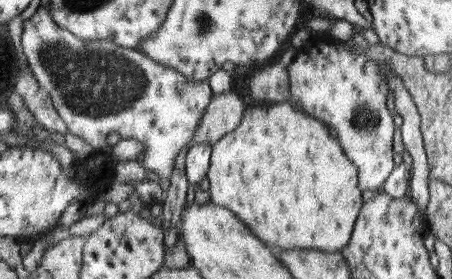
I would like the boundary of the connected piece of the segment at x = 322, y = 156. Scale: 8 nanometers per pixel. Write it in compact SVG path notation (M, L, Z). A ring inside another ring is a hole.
M282 102L280 104L265 104L264 107L252 107L244 111L244 117L240 126L234 132L228 133L222 140L212 146L211 162L207 179L210 181L210 200L214 205L222 205L230 209L238 218L250 229L254 231L256 237L260 238L266 246L278 247L280 249L318 249L326 252L338 252L344 248L351 239L355 221L362 209L366 198L362 197L362 191L358 185L358 169L355 167L344 153L336 137L324 123L314 117L304 113L298 105Z

